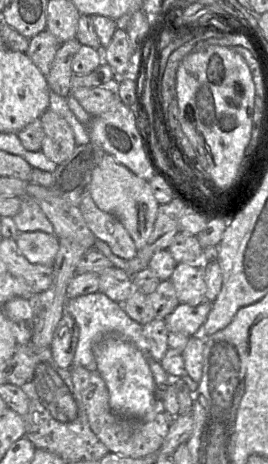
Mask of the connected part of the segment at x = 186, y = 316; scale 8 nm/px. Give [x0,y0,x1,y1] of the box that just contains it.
[164,301,212,337]

